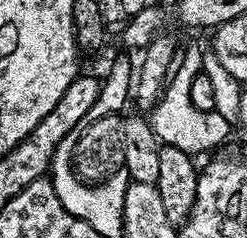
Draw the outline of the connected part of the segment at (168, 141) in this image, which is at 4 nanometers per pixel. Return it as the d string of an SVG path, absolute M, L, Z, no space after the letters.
M188 51L184 53L184 57L185 62L179 68L178 75L165 84L160 100L151 106L150 120L152 129L156 132L157 141L170 147L178 147L178 151L199 155L199 153L208 153L211 149L218 148L227 139L230 125L222 115L215 111L200 109L192 101L190 83L202 71L201 65L204 53L200 51L191 53Z

